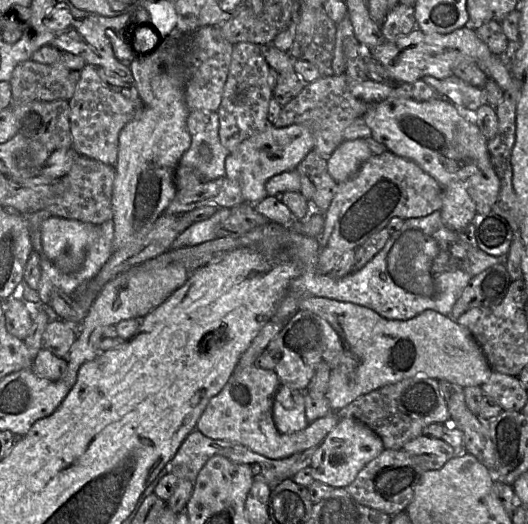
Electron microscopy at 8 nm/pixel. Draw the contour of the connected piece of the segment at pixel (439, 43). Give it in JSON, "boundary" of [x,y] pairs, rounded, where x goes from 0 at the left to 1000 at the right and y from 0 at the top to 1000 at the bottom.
{"boundary":[[[883,50],[847,65],[805,63],[799,57],[782,55],[771,67],[758,69],[746,78],[731,76],[723,86],[689,94],[725,122],[739,147],[752,156],[784,156],[809,143],[830,151],[848,149],[860,141],[860,130],[867,122],[890,116],[898,118],[926,149],[936,151],[951,172],[960,174],[970,158],[970,141],[960,118],[947,105],[932,101],[900,59]]]}

